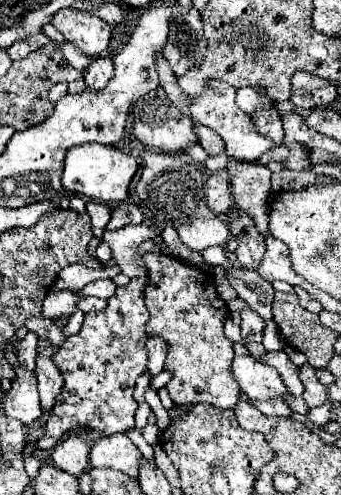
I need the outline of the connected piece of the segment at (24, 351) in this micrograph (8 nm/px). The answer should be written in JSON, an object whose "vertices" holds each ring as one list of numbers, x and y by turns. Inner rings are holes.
{"vertices":[[29,331,25,337,16,346,16,355,21,364,25,366,29,371,35,373,36,357,37,357,37,335,33,335,33,332]]}

